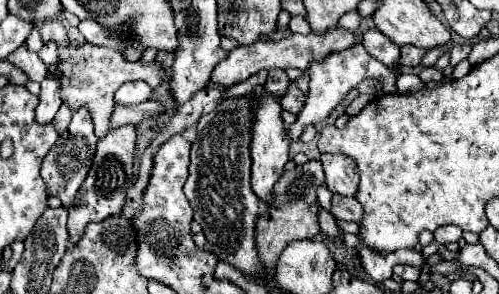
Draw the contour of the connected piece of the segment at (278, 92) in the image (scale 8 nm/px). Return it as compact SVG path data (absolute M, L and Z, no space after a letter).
M273 70L273 76L267 78L265 82L265 90L271 94L271 96L277 96L281 98L289 88L289 78L283 70Z

